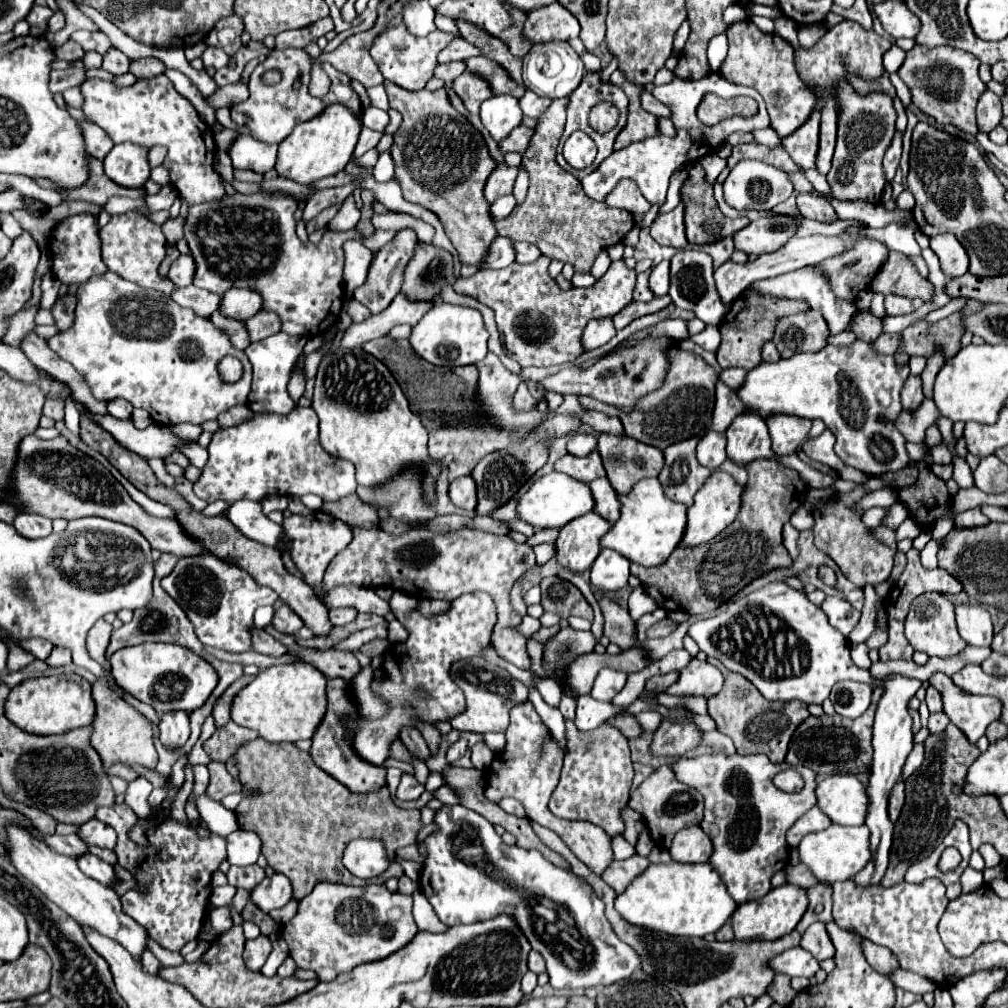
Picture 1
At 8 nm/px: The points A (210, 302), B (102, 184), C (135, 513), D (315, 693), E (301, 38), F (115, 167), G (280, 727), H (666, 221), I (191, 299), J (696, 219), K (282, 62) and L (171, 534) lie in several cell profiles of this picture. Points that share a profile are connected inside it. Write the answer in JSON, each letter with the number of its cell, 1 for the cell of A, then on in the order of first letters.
{"A":1,"B":2,"C":3,"D":4,"E":5,"F":6,"G":4,"H":7,"I":1,"J":8,"K":9,"L":3}

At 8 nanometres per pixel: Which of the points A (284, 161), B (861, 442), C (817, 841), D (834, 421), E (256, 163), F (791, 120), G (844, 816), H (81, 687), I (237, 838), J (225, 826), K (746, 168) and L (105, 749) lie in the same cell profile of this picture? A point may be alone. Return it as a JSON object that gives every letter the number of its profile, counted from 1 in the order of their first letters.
{"A":1,"B":2,"C":3,"D":2,"E":4,"F":5,"G":6,"H":7,"I":8,"J":9,"K":10,"L":11}

